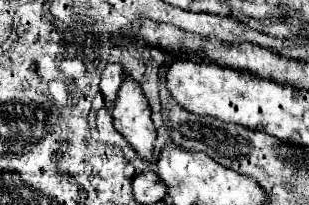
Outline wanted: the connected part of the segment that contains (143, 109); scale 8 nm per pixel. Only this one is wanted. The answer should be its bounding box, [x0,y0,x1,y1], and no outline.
[113,77,157,157]

